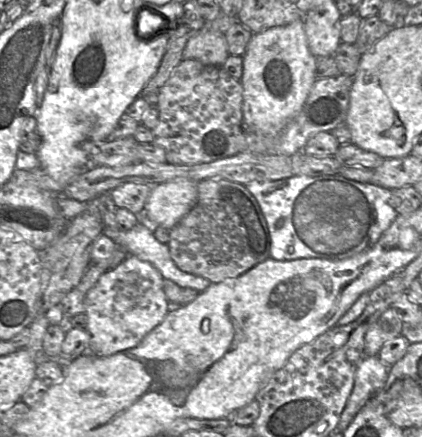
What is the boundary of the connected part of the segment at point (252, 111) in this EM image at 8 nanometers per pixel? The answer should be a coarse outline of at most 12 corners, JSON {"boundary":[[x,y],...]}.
{"boundary":[[302,19],[253,34],[244,130],[275,136],[301,111],[316,56]]}

